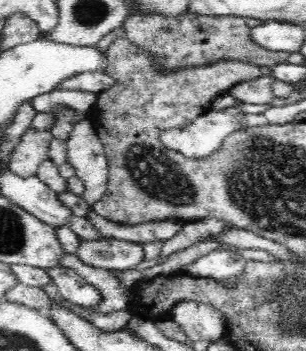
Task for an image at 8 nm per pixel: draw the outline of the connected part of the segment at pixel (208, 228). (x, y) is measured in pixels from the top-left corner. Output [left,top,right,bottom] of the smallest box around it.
[157,218,233,258]

